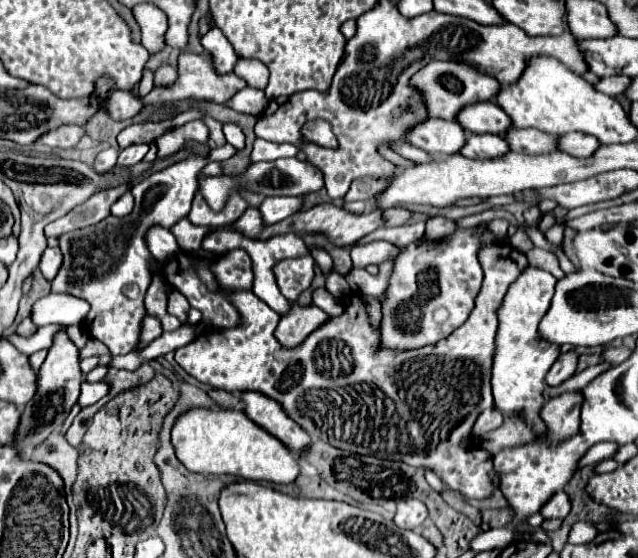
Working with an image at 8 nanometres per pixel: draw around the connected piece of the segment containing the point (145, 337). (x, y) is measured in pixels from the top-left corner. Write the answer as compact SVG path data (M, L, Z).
M146 314L146 318L142 320L142 326L140 326L140 342L136 346L136 350L142 350L146 348L154 338L158 338L162 334L162 324L156 316L150 316Z

